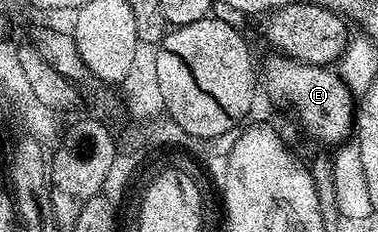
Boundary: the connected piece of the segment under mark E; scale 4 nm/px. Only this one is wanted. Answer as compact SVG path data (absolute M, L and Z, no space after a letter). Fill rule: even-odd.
M270 53L266 64L263 67L261 64L260 79L266 82L266 91L272 98L294 107L294 115L308 138L333 145L341 145L351 138L356 127L356 99L337 70Z

